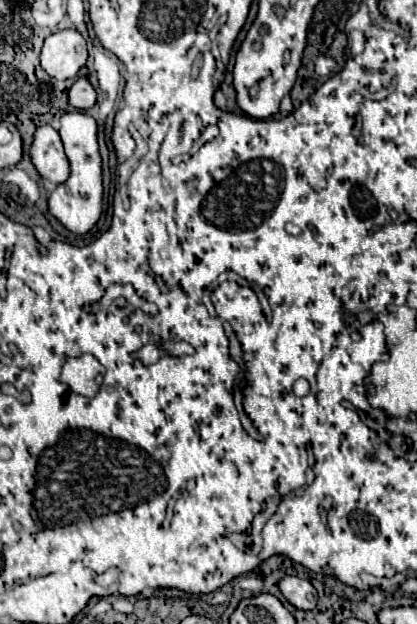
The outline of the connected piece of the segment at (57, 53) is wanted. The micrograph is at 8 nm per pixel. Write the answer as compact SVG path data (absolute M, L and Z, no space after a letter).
M74 29L48 35L40 49L40 67L54 79L72 79L88 59L84 37Z

